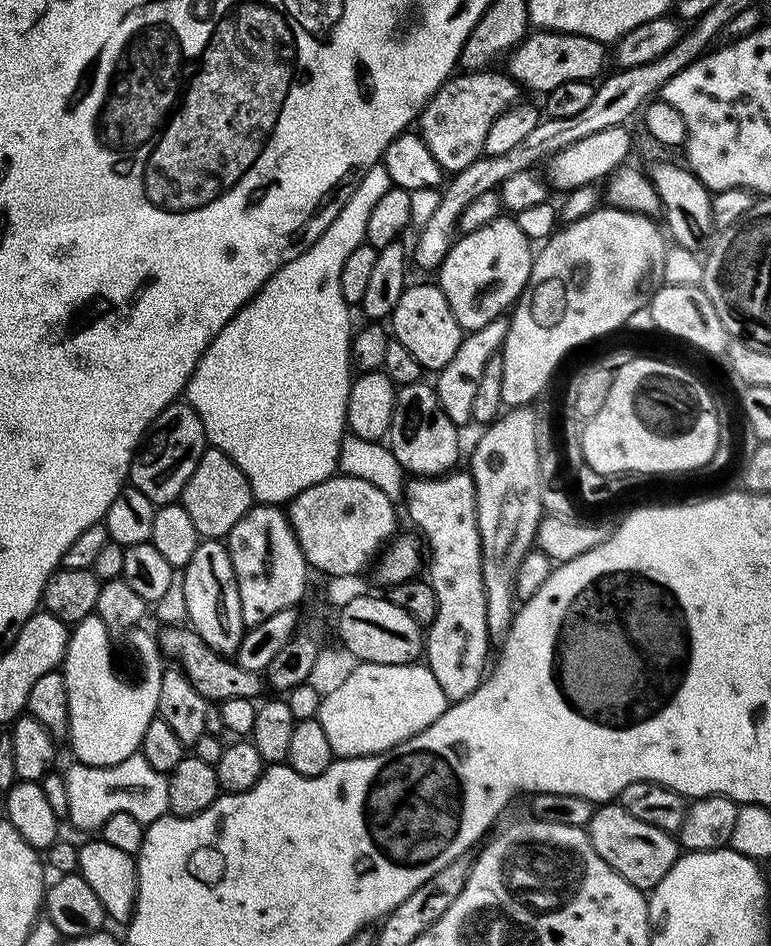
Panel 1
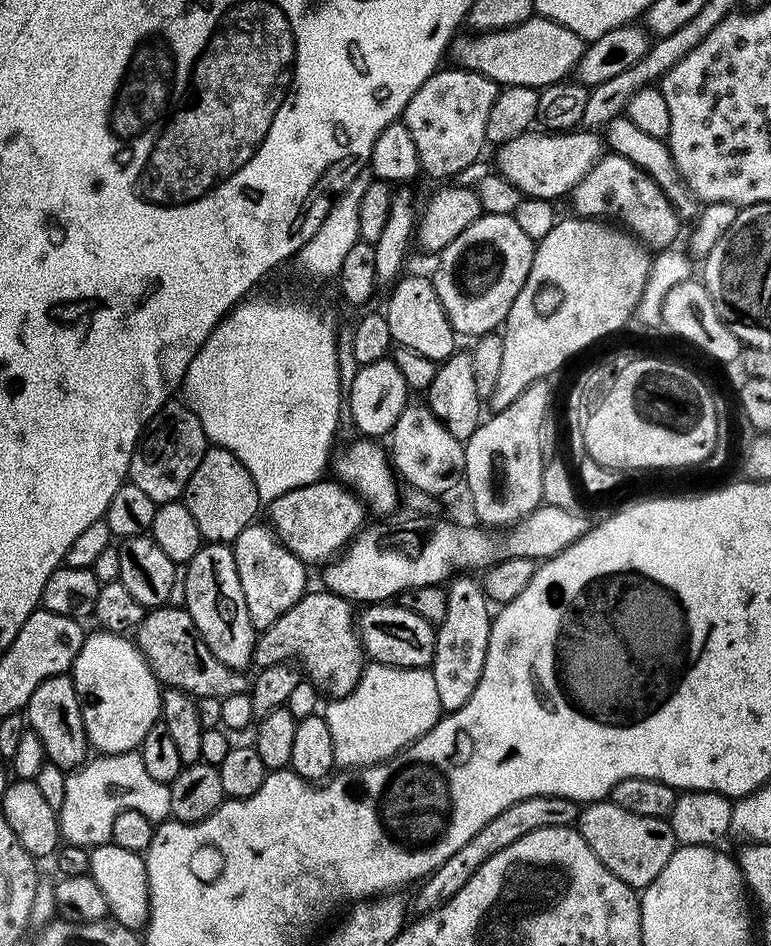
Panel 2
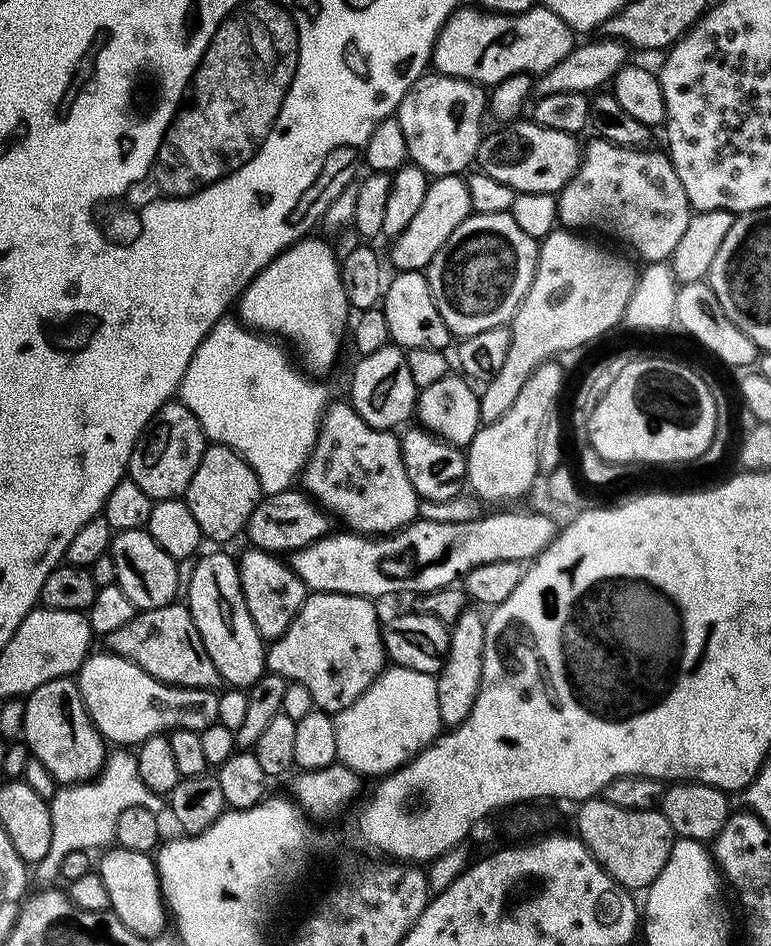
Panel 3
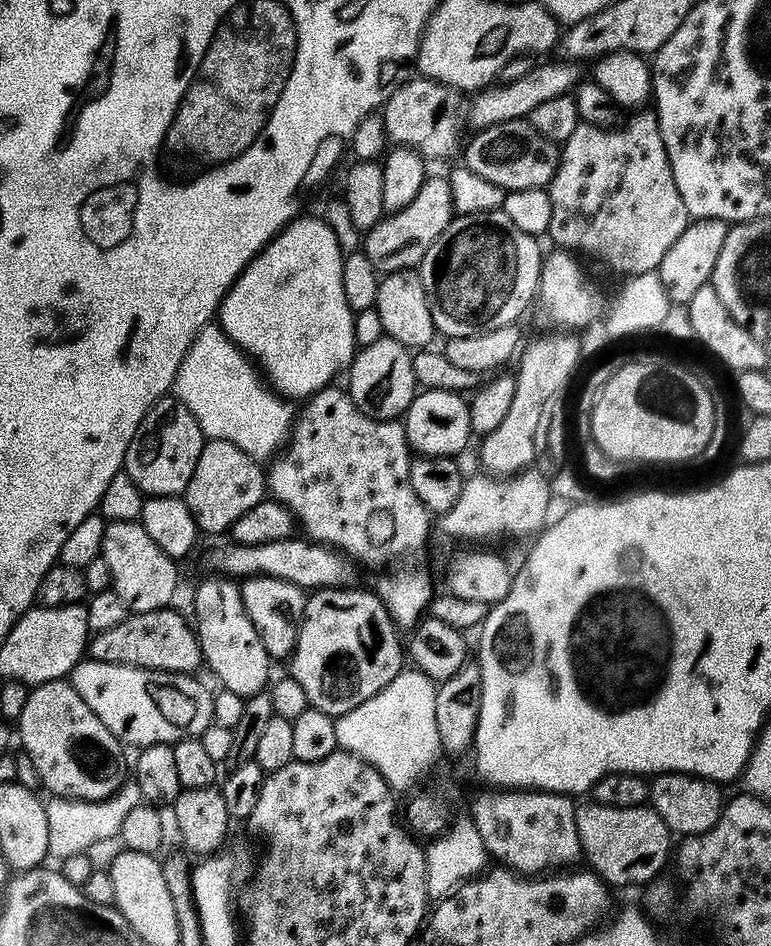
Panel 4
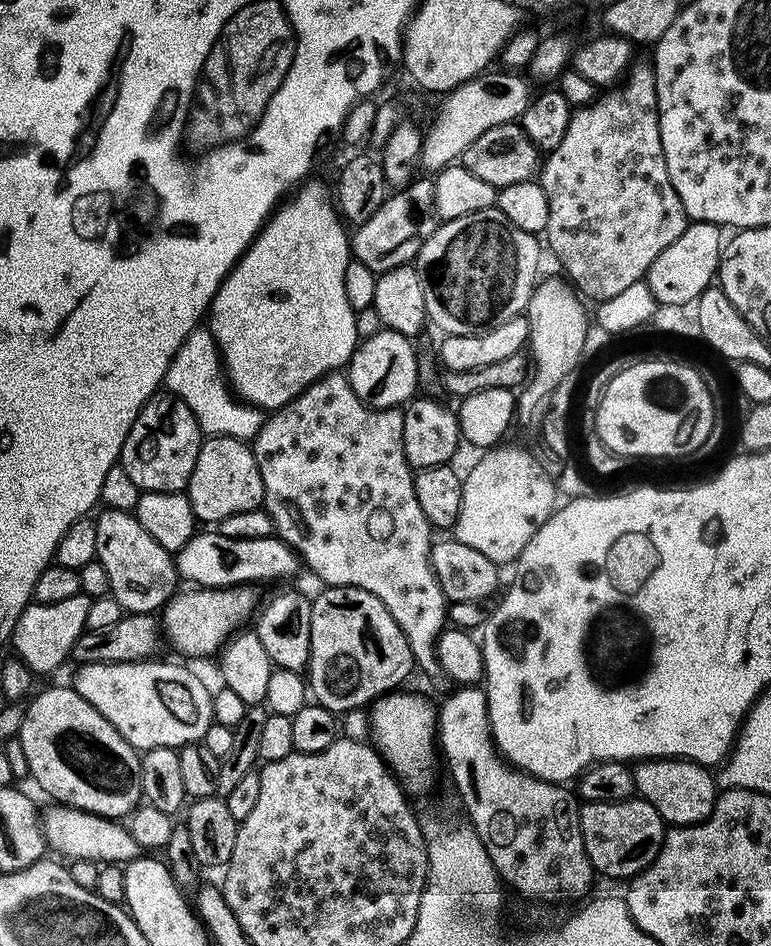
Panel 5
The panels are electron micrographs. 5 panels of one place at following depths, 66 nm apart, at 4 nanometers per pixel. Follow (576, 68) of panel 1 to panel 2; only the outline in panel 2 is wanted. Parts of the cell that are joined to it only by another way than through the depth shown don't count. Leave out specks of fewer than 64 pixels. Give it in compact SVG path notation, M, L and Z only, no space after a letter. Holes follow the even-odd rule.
M539 14L513 28L464 35L457 35L450 48L451 55L456 55L455 63L470 71L480 72L499 86L539 90L559 80L567 80L575 73L586 49L584 37Z

